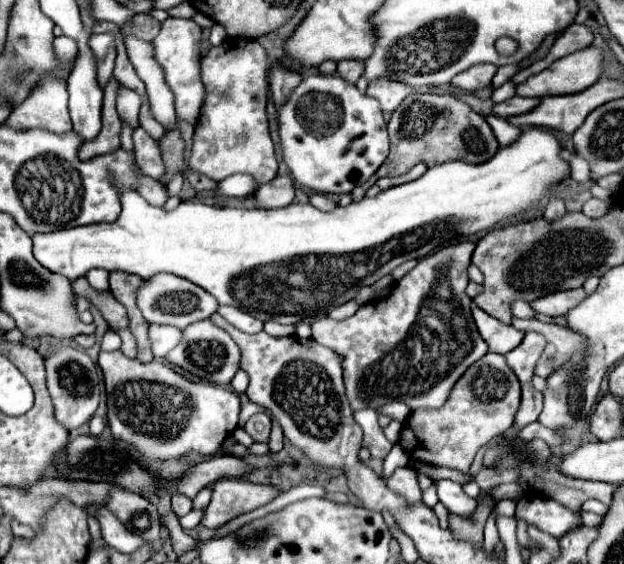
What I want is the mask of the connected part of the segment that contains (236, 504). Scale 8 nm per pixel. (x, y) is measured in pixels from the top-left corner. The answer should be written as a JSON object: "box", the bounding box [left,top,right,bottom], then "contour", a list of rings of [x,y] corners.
{"box":[201,479,281,529],"contour":[[[221,479],[213,487],[213,497],[205,509],[201,523],[207,529],[217,529],[237,515],[271,503],[279,493],[281,489],[275,485],[259,485],[243,479]]]}

